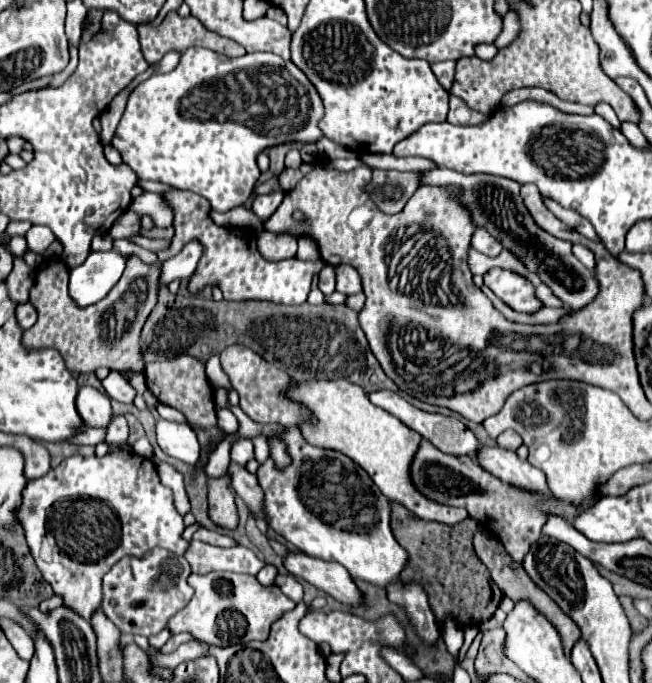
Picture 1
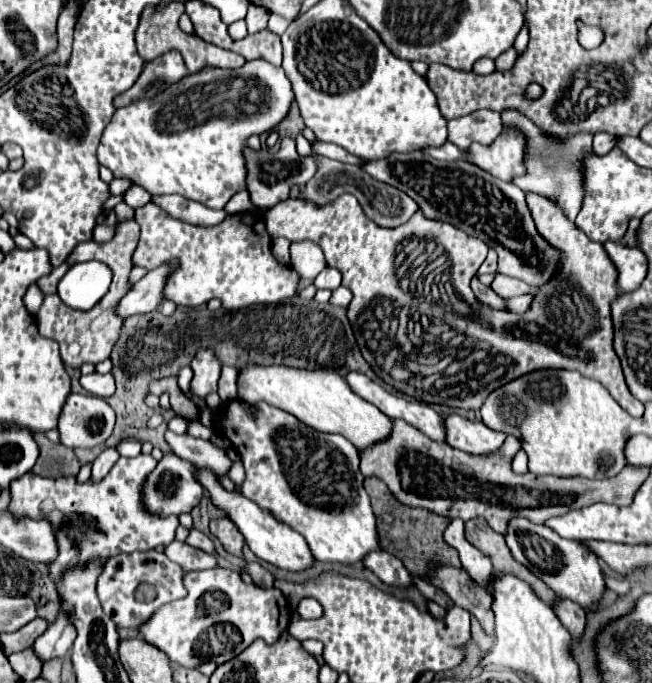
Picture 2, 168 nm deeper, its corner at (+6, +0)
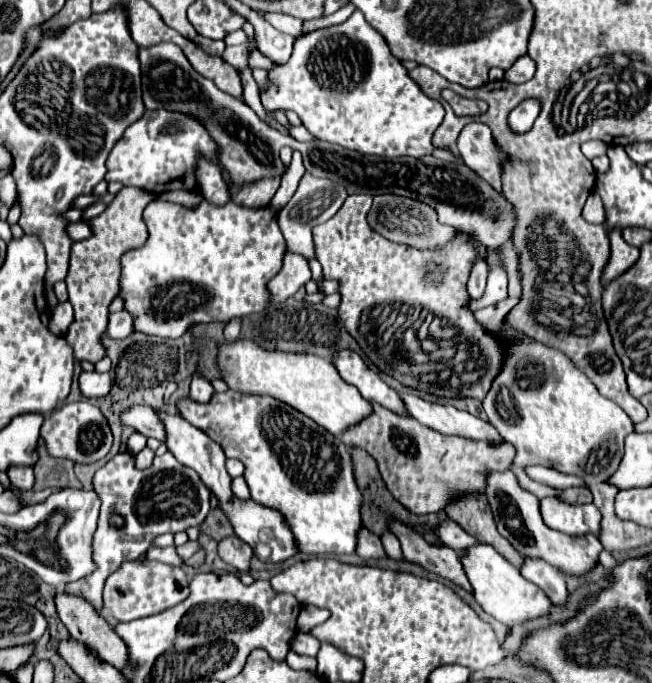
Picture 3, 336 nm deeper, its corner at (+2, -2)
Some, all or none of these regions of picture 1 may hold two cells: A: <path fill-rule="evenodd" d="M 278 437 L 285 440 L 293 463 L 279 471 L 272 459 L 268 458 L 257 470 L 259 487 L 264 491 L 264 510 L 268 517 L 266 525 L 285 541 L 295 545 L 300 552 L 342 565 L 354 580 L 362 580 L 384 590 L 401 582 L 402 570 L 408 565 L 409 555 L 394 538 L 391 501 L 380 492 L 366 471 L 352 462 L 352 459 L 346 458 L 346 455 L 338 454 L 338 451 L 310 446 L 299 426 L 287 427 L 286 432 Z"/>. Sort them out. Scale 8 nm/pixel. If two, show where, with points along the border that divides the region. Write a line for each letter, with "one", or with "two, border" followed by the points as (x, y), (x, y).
A: one

